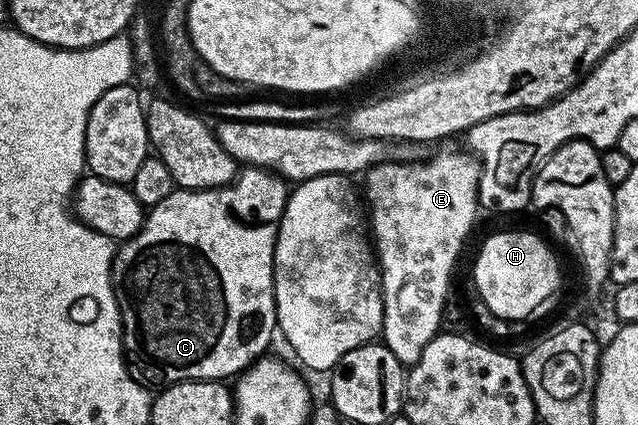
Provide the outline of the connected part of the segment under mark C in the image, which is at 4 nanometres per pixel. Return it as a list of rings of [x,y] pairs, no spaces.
[[[244,166],[231,183],[223,187],[214,187],[204,191],[176,189],[165,197],[156,207],[146,212],[143,227],[133,238],[126,240],[116,250],[111,264],[111,283],[115,286],[115,300],[119,306],[119,316],[123,326],[123,354],[127,366],[136,379],[146,380],[148,384],[170,385],[185,383],[189,379],[209,379],[227,381],[247,370],[277,335],[275,321],[275,242],[279,236],[279,223],[283,219],[283,211],[287,208],[289,194],[288,180],[274,171],[266,171],[263,167]]]

